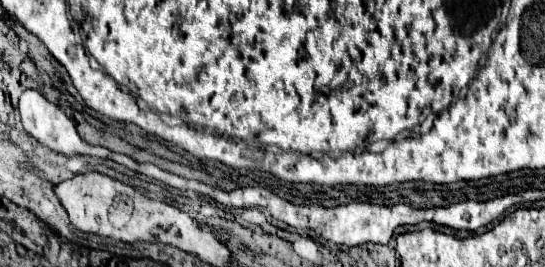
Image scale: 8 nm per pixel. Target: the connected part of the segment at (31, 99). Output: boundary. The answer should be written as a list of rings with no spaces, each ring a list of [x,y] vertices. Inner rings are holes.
[[[26,89],[26,91],[22,93],[20,103],[18,103],[18,109],[20,109],[20,117],[22,117],[24,129],[26,129],[34,139],[38,139],[42,145],[46,145],[48,149],[52,149],[52,151],[56,151],[56,153],[62,153],[62,155],[108,157],[108,159],[114,159],[114,161],[118,161],[118,163],[122,163],[122,165],[126,165],[128,169],[134,169],[134,171],[138,171],[138,173],[140,173],[140,165],[150,165],[150,163],[138,163],[138,161],[134,161],[134,159],[128,157],[128,155],[112,153],[112,151],[108,151],[108,149],[104,149],[104,153],[102,153],[102,147],[92,147],[92,145],[84,143],[84,141],[80,139],[78,131],[76,131],[76,125],[66,117],[66,113],[64,113],[58,105],[50,103],[50,101],[48,101],[40,91],[36,91],[36,89]]]

